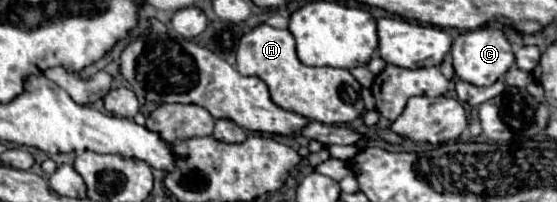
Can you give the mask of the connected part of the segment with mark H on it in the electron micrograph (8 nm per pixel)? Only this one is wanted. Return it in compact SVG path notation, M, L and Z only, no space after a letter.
M263 23L243 35L237 49L237 69L241 75L253 75L265 81L273 103L279 107L325 125L351 123L365 111L359 81L347 69L303 65L295 53L295 39L287 29L275 29Z

